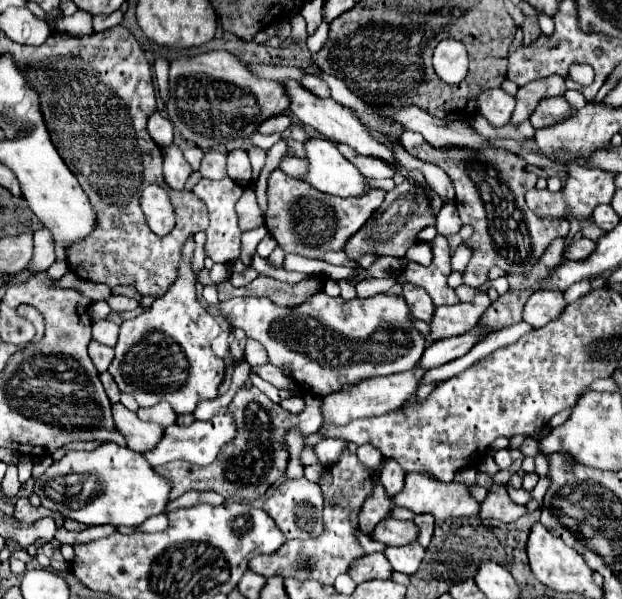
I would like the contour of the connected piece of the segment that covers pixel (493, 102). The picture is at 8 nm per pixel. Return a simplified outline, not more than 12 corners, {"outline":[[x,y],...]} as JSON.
{"outline":[[503,88],[485,90],[477,112],[491,126],[511,120],[515,98]]}

